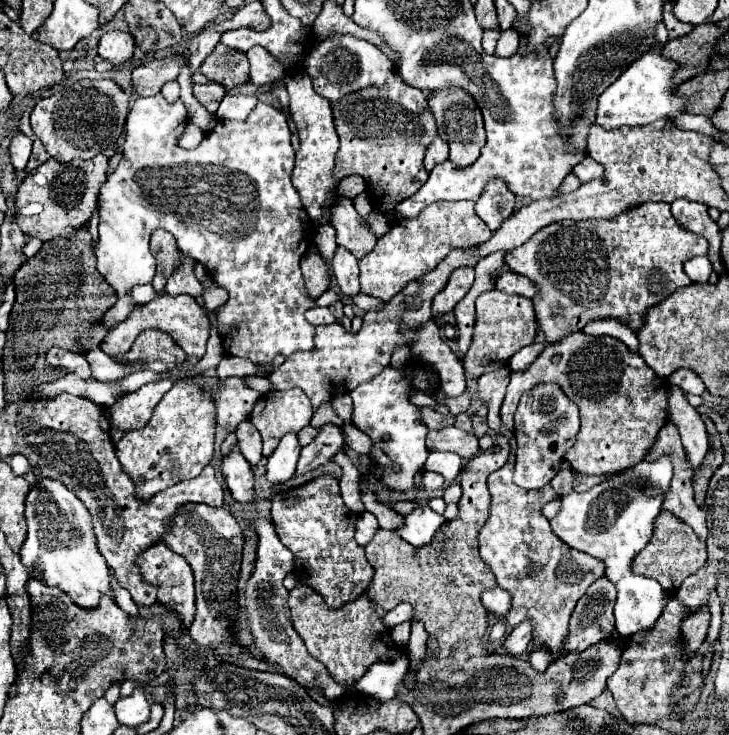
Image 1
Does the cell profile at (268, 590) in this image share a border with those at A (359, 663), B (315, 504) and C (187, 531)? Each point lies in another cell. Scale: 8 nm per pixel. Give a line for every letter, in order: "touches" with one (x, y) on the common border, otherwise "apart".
A: touches (308, 650)
B: touches (284, 545)
C: touches (274, 663)

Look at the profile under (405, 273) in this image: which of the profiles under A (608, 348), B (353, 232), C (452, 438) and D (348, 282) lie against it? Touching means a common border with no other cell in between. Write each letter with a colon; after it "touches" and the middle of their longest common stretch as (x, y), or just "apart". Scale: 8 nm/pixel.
A: apart
B: touches (376, 242)
C: apart
D: touches (359, 275)

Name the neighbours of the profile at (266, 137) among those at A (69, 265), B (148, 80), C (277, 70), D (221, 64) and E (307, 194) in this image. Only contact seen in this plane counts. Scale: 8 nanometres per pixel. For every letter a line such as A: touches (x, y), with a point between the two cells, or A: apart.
A: touches (106, 281)
B: touches (150, 96)
C: apart
D: apart
E: touches (298, 192)

